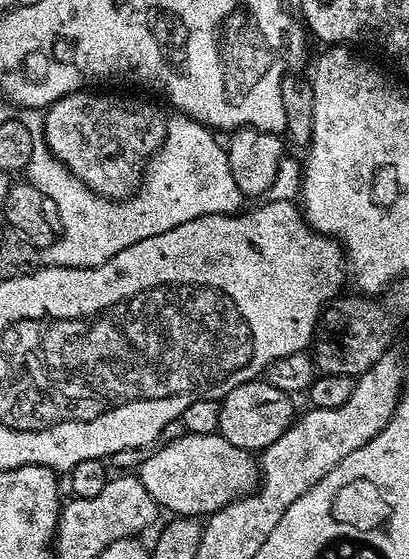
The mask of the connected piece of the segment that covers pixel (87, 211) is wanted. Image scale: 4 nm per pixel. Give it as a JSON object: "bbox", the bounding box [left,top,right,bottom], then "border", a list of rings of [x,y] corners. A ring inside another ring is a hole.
{"bbox":[23,114,243,267],"border":[[[170,114],[165,125],[163,145],[146,163],[140,187],[129,198],[120,201],[104,199],[102,195],[96,195],[50,153],[44,142],[34,142],[31,161],[23,172],[24,178],[50,204],[53,202],[53,207],[57,210],[57,219],[61,222],[60,234],[46,247],[40,248],[40,262],[46,267],[98,267],[111,257],[115,257],[115,253],[123,253],[127,245],[135,245],[135,241],[155,237],[159,233],[167,233],[167,229],[175,229],[175,225],[195,221],[195,217],[231,215],[240,212],[243,207],[241,204],[243,196],[239,185],[235,185],[235,177],[231,177],[226,148],[222,144],[221,147],[217,144],[216,137],[218,138],[210,128],[198,119],[191,118],[190,115]]]}

